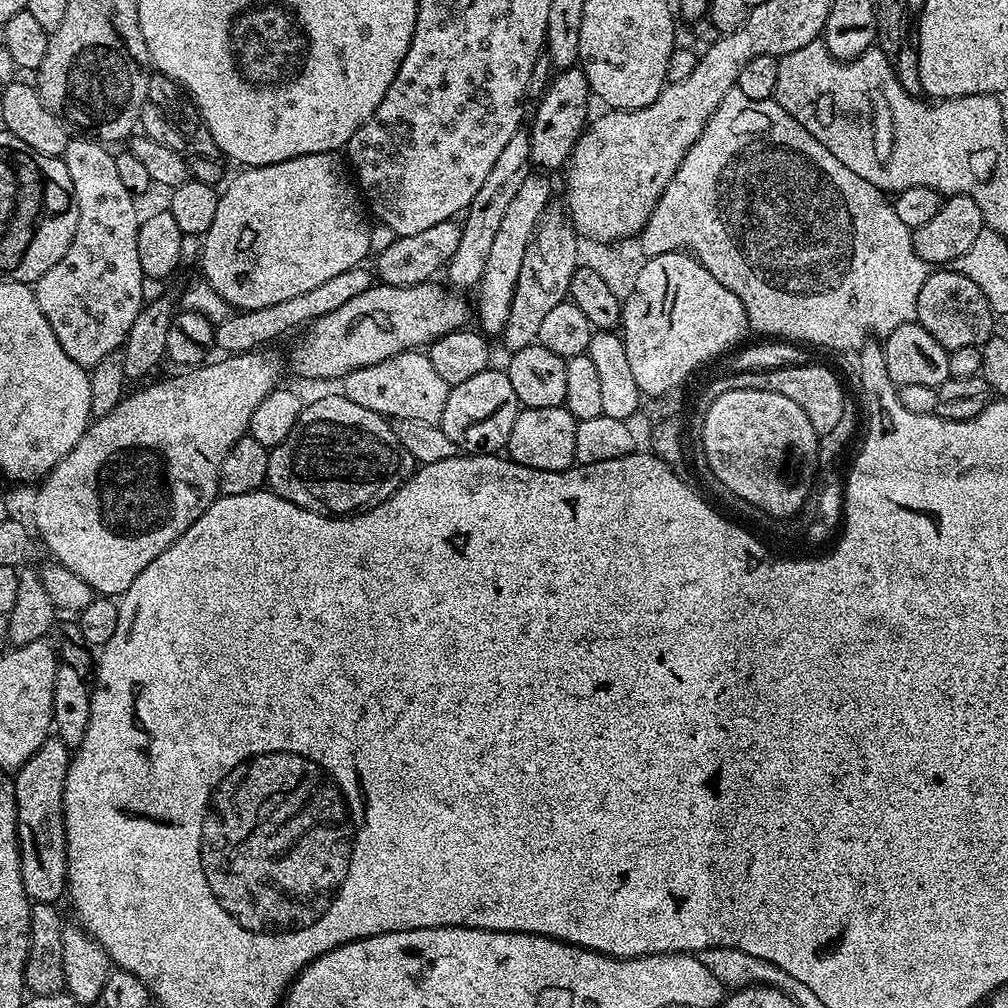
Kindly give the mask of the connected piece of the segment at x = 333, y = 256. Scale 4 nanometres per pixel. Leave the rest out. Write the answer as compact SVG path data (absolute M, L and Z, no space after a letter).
M319 152L309 156L290 158L286 162L278 162L270 166L245 167L233 180L231 177L227 181L226 187L223 189L225 192L219 193L220 201L218 202L218 210L214 213L214 222L210 226L210 230L202 237L204 249L200 252L200 268L204 271L201 272L203 279L207 280L208 285L226 301L229 309L249 312L250 310L262 310L266 306L275 306L277 302L286 302L286 298L295 298L297 294L306 294L306 290L314 290L314 286L319 286L321 282L326 282L346 270L361 267L367 256L369 259L372 252L370 234L373 225L368 224L369 217L366 215L365 201L362 199L357 185L349 179L349 176L349 169L339 155L331 152Z

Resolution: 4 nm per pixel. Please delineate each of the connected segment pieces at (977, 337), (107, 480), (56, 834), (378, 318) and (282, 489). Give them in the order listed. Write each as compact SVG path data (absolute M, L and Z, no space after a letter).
M938 268L929 273L918 292L915 319L948 351L964 346L981 347L994 334L996 322L995 313L981 287L963 271L954 271L954 268Z
M272 350L228 354L220 358L224 360L213 359L197 367L177 371L177 376L172 376L169 380L160 380L157 384L145 383L140 386L145 388L140 388L137 392L129 391L120 404L110 410L110 414L93 419L70 454L66 454L66 458L62 458L62 462L58 462L58 466L54 466L37 487L41 488L37 490L36 501L32 504L31 523L39 543L41 540L48 547L48 552L52 555L49 557L55 563L66 566L66 570L74 570L74 574L78 574L78 578L82 578L82 582L89 584L93 593L101 597L119 598L126 590L130 590L130 582L134 582L134 578L138 578L138 574L142 574L142 570L146 570L146 566L150 566L150 562L154 562L154 558L158 558L162 550L169 548L216 501L220 492L220 467L226 454L247 433L250 414L254 414L255 407L281 383L280 364L276 361L275 354L268 351Z
M58 738L45 740L15 773L16 786L16 841L20 844L20 869L22 886L28 899L37 904L56 904L59 896L66 892L68 881L68 859L66 858L66 834L64 833L64 782L70 759L70 749Z
M425 282L414 286L390 286L377 283L370 290L358 294L358 298L350 298L350 302L342 302L338 310L331 311L313 320L307 325L304 337L292 348L292 368L300 376L308 380L339 381L347 372L358 370L362 366L374 366L374 362L382 362L399 352L420 350L451 332L465 327L470 320L470 304L463 300L459 291L445 286L443 283Z
M336 394L324 396L313 404L305 403L294 430L290 430L278 447L269 451L266 484L275 496L286 498L311 512L347 516L390 498L390 494L394 494L413 471L413 458L404 451L398 434L394 434L387 419L374 410L366 410L366 406L358 406L358 402L350 402L350 398L343 394Z

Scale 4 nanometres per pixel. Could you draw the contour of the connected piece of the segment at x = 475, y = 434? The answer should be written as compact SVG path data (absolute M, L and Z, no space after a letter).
M489 366L482 374L474 374L474 378L449 387L439 426L461 453L496 454L507 449L510 430L514 430L514 418L518 418L521 407L507 371L499 372L496 366Z

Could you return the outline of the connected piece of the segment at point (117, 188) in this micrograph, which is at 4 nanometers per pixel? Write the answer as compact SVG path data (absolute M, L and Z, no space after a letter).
M69 139L62 157L70 182L74 182L78 230L74 230L70 250L42 274L34 291L62 350L91 370L106 354L117 351L128 337L134 318L138 318L146 303L146 277L142 262L138 262L141 217L136 216L137 201L122 186L115 155L99 140L80 139L84 140Z

